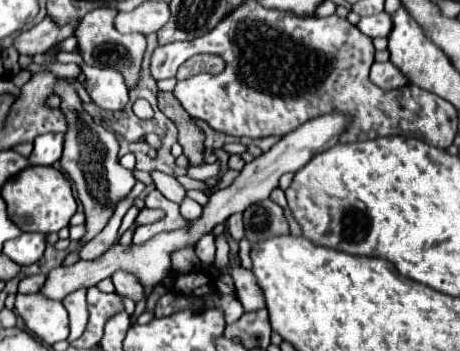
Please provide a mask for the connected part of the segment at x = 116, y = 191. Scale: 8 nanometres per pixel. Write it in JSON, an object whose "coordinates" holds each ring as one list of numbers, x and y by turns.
{"coordinates":[[57,78,55,82,55,90,53,94,57,94,61,98,61,106,59,110,65,116,67,122,67,132,65,132,65,146,63,146,63,156,61,156,61,168,63,172,71,178,71,182,77,188,77,198,83,204,85,210,85,236,79,240,79,246,75,252,67,254,67,258,63,260,63,266,71,266,75,262,79,262,77,252,89,242,93,240,109,222,109,218,115,212,115,206,119,200,127,198,129,192,135,186,135,176,131,170,123,168,119,164,119,142,117,136,113,132,109,132,107,128,103,128,101,124,97,124,83,108,83,102,75,90,75,86,69,82,69,78]]}

